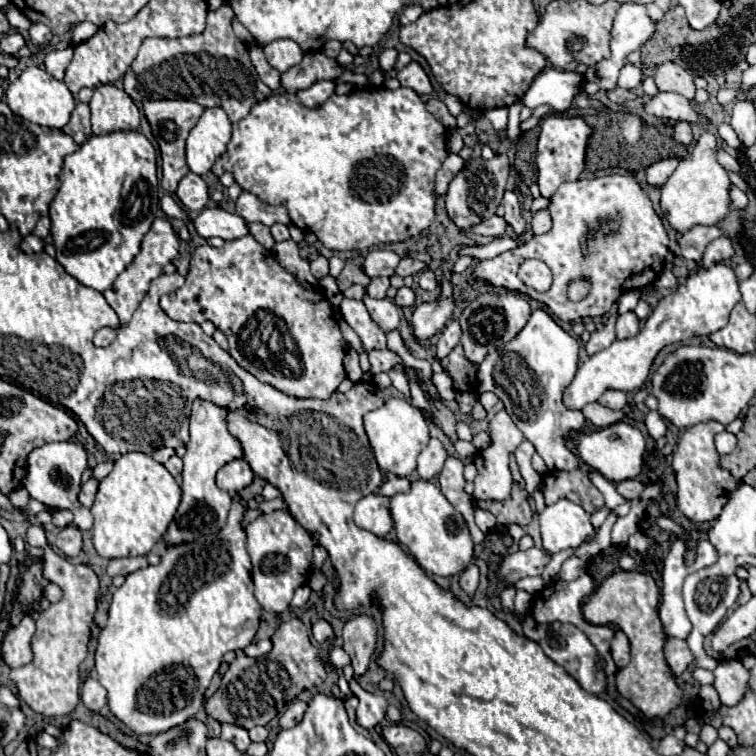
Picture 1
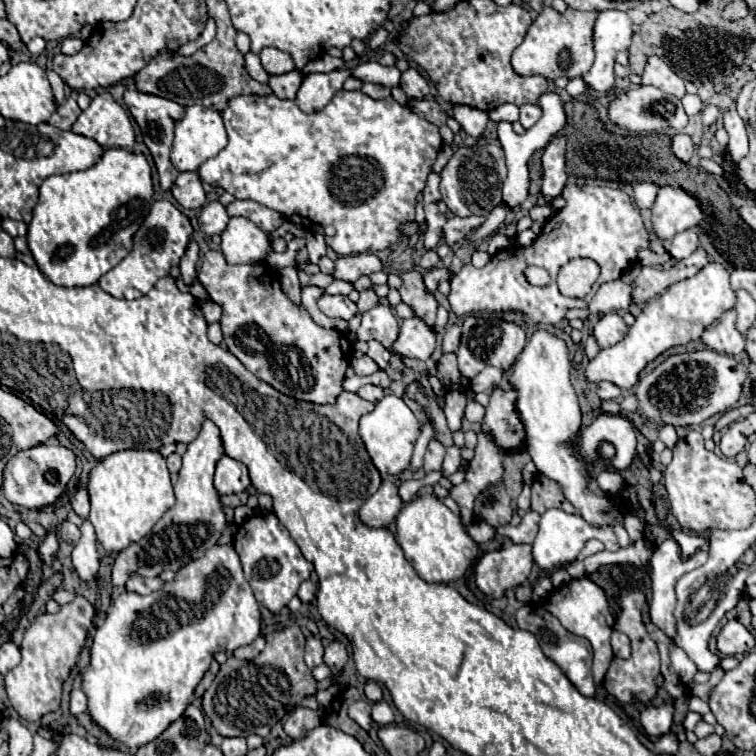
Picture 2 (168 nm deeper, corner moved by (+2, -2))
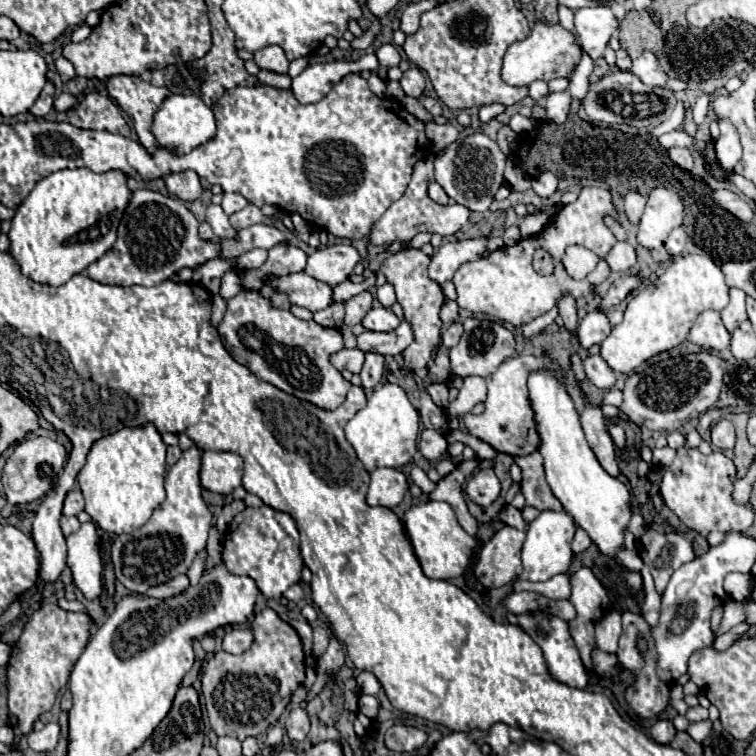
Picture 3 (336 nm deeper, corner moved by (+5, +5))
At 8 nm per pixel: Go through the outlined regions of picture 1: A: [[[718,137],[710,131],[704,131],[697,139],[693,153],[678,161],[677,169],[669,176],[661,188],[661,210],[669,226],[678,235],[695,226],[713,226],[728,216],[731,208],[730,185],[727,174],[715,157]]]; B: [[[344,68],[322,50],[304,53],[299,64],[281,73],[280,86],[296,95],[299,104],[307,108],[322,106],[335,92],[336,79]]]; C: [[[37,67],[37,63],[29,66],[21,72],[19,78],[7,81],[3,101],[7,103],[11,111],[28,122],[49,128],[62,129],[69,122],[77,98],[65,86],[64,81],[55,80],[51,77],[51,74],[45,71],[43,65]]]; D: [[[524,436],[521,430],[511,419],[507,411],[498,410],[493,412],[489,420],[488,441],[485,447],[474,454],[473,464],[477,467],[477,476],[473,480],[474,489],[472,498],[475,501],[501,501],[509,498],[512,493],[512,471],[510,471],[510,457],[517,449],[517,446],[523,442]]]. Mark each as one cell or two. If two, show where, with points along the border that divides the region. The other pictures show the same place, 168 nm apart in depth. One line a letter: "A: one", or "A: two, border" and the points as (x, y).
A: one
B: two, border (335, 79), (319, 79), (305, 89), (300, 89), (296, 94)
C: one
D: one

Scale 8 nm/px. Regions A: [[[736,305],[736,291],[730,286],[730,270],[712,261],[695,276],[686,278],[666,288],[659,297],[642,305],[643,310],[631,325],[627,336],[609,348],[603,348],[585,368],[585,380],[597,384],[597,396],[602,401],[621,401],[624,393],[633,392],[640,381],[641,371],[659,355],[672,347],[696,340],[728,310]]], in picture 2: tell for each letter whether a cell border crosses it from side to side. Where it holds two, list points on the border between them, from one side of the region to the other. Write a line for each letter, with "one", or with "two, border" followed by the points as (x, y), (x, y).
A: two, border (597, 384), (602, 380), (610, 381), (624, 392)

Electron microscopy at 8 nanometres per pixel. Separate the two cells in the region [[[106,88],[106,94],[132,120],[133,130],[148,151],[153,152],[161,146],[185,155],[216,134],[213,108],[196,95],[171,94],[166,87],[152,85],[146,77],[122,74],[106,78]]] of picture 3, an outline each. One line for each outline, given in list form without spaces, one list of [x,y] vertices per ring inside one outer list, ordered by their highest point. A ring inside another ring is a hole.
[[[122,74],[106,78],[106,88],[106,94],[132,120],[132,128],[140,143],[148,151],[156,150],[158,144],[151,133],[151,123],[154,113],[171,94],[170,91],[166,87],[152,85],[146,77]]]
[[[170,94],[154,113],[151,123],[153,133],[158,146],[174,149],[178,154],[185,155],[206,143],[216,134],[216,121],[213,115],[213,108],[204,104],[204,101],[196,95]]]

